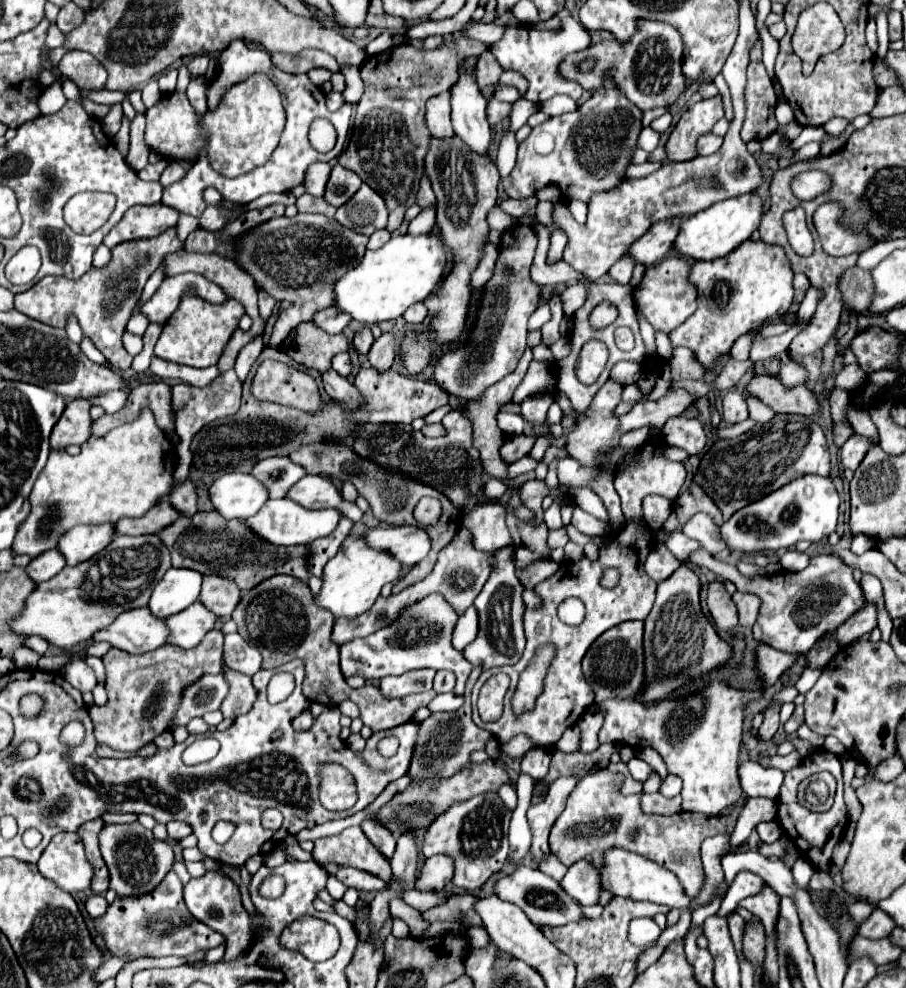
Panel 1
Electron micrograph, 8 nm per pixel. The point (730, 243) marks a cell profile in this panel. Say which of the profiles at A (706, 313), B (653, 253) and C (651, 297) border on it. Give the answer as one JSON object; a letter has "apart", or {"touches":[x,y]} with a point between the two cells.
{"A":{"touches":[723,255]},"B":{"touches":[678,233]},"C":{"touches":[682,257]}}

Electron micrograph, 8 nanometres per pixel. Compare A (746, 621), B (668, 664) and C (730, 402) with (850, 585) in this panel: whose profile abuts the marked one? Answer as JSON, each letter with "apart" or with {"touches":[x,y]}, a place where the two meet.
{"A":{"touches":[759,607]},"B":{"touches":[692,566]},"C":"apart"}

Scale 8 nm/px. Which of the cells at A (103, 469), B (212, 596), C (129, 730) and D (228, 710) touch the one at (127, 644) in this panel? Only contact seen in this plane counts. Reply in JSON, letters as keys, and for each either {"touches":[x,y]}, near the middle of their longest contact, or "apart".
{"A":"apart","B":"apart","C":{"touches":[138,653]},"D":"apart"}

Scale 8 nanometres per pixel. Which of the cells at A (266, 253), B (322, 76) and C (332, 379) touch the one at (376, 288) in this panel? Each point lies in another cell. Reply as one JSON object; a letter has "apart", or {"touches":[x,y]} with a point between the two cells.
{"A":{"touches":[345,273]},"B":"apart","C":"apart"}

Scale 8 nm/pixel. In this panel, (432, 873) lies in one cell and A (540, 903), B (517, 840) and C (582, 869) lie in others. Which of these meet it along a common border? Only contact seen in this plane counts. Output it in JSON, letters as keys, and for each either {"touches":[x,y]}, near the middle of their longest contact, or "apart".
{"A":"apart","B":"apart","C":"apart"}

